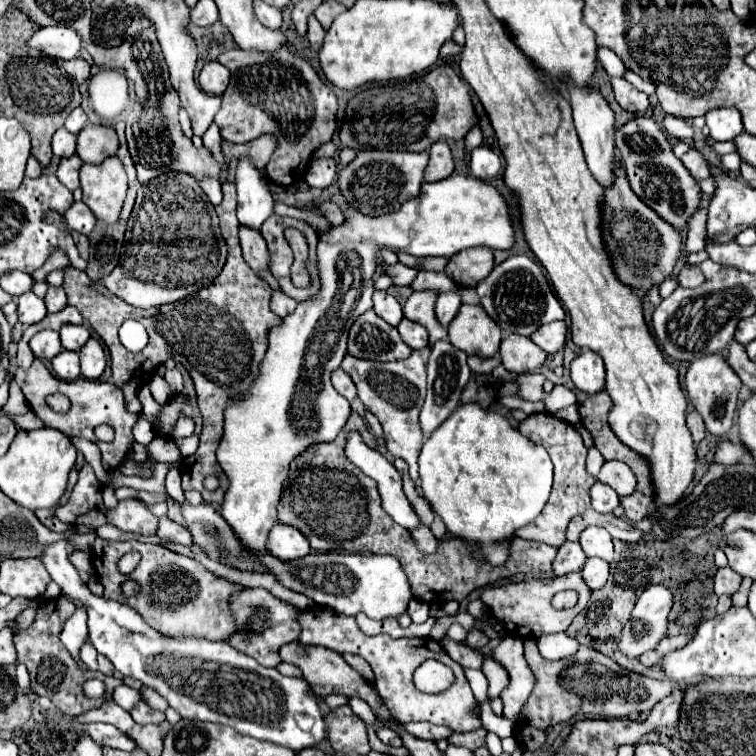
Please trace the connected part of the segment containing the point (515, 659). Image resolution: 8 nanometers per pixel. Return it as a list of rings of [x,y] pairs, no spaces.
[[[504,637],[490,651],[490,657],[494,661],[498,661],[510,677],[510,683],[500,693],[500,697],[504,701],[504,715],[508,719],[516,721],[518,711],[522,709],[522,705],[526,703],[526,699],[530,697],[532,687],[534,687],[534,675],[532,675],[526,659],[522,655],[522,639]]]

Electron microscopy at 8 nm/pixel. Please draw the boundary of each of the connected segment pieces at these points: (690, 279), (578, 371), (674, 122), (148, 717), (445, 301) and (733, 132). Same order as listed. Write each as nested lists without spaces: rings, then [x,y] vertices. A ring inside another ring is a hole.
[[[684,265],[682,271],[680,271],[680,275],[678,275],[678,281],[680,281],[682,287],[698,287],[700,283],[704,283],[704,275],[698,269],[698,265],[694,265],[694,267]]]
[[[590,349],[582,351],[570,365],[570,379],[574,387],[586,395],[594,395],[604,389],[604,361]]]
[[[666,115],[662,121],[664,131],[680,140],[690,140],[693,137],[693,128],[688,126],[682,118]]]
[[[140,701],[140,703],[132,709],[130,715],[132,715],[132,719],[134,719],[136,723],[140,723],[140,725],[148,725],[148,723],[152,723],[152,725],[160,725],[160,723],[166,721],[164,713],[156,711],[156,709],[152,709],[152,707],[146,707],[144,701]]]
[[[446,291],[446,293],[440,293],[438,295],[438,301],[436,301],[436,317],[438,321],[448,327],[448,323],[454,319],[454,315],[458,313],[462,301],[460,301],[460,291]]]
[[[714,109],[704,115],[706,125],[710,129],[710,137],[716,141],[728,141],[728,137],[738,137],[744,127],[740,119],[740,111],[736,109]]]

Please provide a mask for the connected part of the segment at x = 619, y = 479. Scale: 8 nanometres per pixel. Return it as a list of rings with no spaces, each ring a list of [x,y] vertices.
[[[606,461],[600,469],[598,481],[610,485],[618,495],[628,495],[636,487],[636,477],[632,475],[632,469],[628,469],[622,461]]]

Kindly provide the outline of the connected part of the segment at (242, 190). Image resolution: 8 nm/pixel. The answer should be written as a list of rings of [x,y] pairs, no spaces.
[[[240,157],[234,185],[238,191],[238,221],[246,227],[260,229],[260,223],[272,215],[274,205],[268,181],[264,181],[262,173],[248,157]]]

